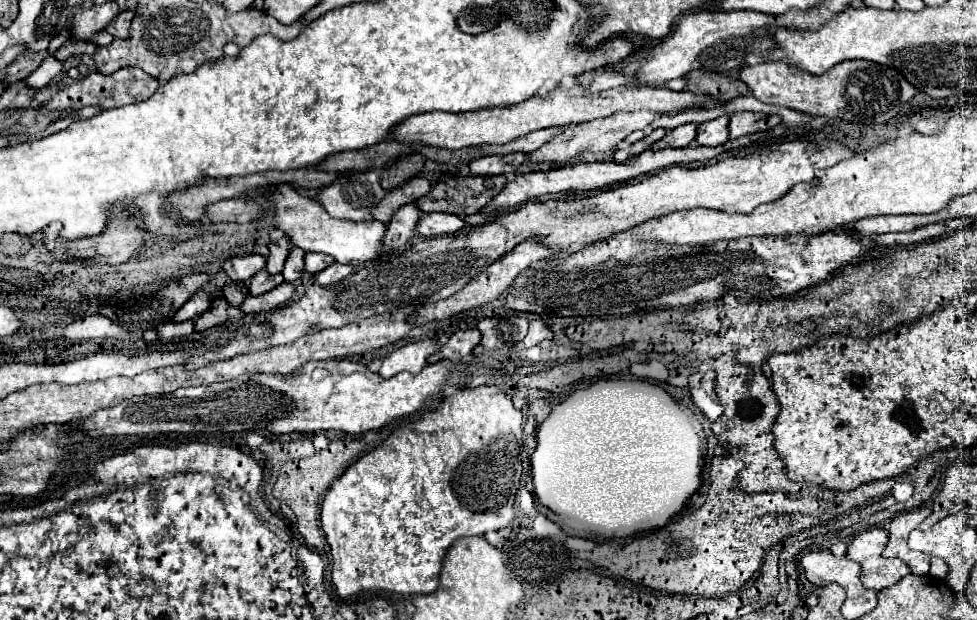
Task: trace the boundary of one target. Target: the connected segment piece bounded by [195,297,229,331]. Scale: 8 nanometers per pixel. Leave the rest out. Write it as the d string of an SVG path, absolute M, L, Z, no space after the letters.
M217 297L211 305L211 309L207 309L195 323L195 331L205 331L205 329L211 329L215 325L221 325L227 321L227 309L229 309L229 303L223 299L223 297Z

